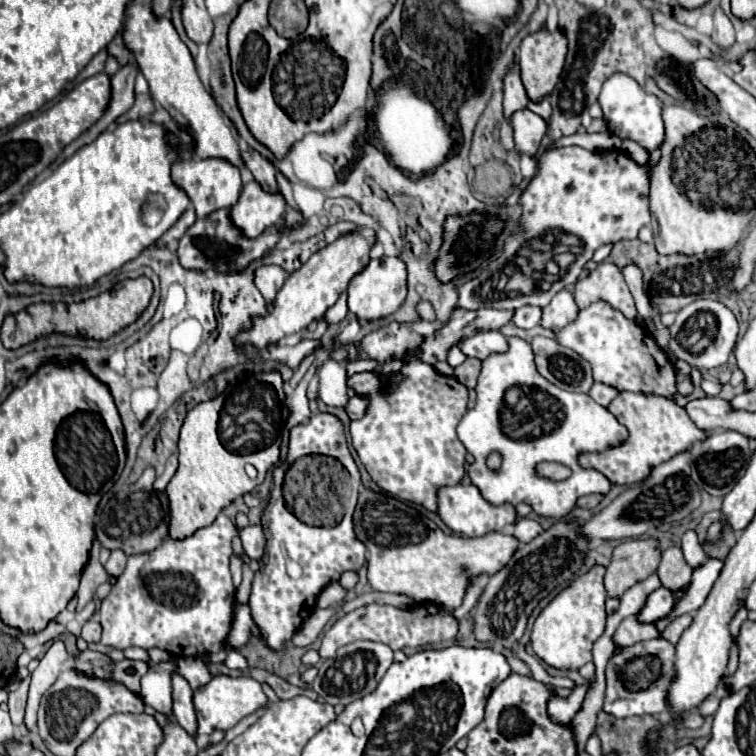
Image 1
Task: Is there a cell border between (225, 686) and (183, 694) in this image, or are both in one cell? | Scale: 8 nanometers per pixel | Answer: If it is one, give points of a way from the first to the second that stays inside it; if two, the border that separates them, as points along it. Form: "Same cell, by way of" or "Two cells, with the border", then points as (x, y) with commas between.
Two cells, with the border (194, 691), (193, 701), (195, 711), (197, 712), (198, 721), (197, 737), (195, 738)

